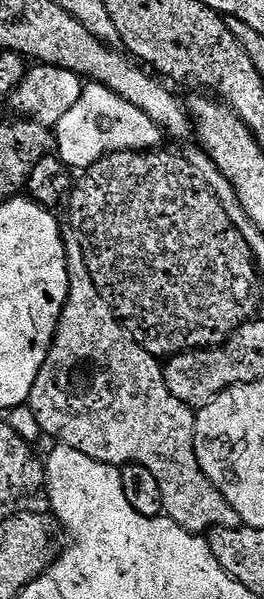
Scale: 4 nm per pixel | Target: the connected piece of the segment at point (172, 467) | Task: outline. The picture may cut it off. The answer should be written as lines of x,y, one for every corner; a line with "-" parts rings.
63,229
63,242
69,267
69,293
61,311
55,342
47,352
45,363
37,375
37,383
33,383
29,402
33,415
37,415
41,431
48,438
56,437
54,440
58,444
73,447
73,451
81,451
81,455
89,455
89,459
97,463
116,467
145,467
154,475
157,483
161,483
163,513
185,531
206,535
217,527
242,526
241,515
233,511
229,499
225,499
225,495
213,487
205,471
201,471
195,450
196,410
181,403
181,399
169,391
160,358
142,349
115,318
109,303
101,299
101,291
97,291
93,283
89,267
85,267
85,255
74,229

